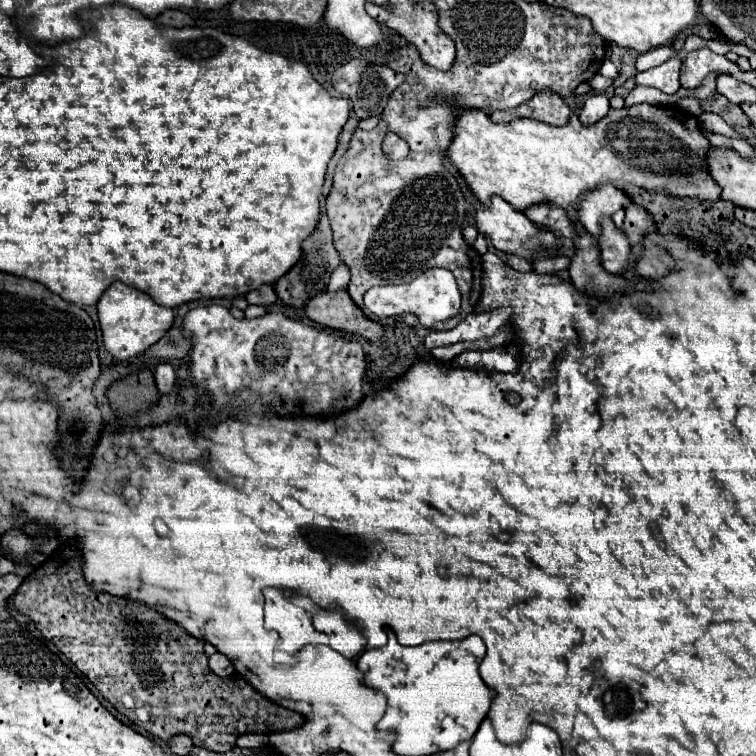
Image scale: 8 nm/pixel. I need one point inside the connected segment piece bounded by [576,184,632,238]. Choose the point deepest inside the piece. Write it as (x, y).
(604, 200)

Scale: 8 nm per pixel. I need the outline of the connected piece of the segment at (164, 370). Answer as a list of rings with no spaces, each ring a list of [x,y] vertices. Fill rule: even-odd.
[[[160,362],[156,366],[156,372],[154,372],[154,378],[156,378],[156,386],[162,394],[168,394],[172,388],[174,388],[174,380],[176,380],[176,374],[174,374],[174,368],[166,362]]]

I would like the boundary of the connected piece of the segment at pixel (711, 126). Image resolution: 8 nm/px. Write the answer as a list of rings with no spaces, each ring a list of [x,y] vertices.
[[[702,114],[700,122],[710,132],[718,132],[718,134],[724,134],[724,136],[730,136],[730,138],[744,138],[742,134],[738,134],[736,130],[732,130],[718,114]]]

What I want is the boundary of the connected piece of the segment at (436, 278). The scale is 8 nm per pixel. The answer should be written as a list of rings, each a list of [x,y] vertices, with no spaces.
[[[430,268],[416,276],[412,282],[400,285],[384,285],[380,288],[370,288],[364,295],[365,307],[379,318],[412,313],[422,326],[434,326],[446,318],[452,318],[452,290],[458,290],[456,280],[446,268]]]

